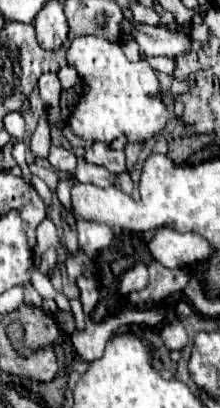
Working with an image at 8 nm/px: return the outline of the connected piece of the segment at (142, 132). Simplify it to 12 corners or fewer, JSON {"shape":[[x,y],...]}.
{"shape":[[76,37],[72,65],[90,87],[70,113],[78,137],[132,143],[164,129],[166,103],[146,61]]}

